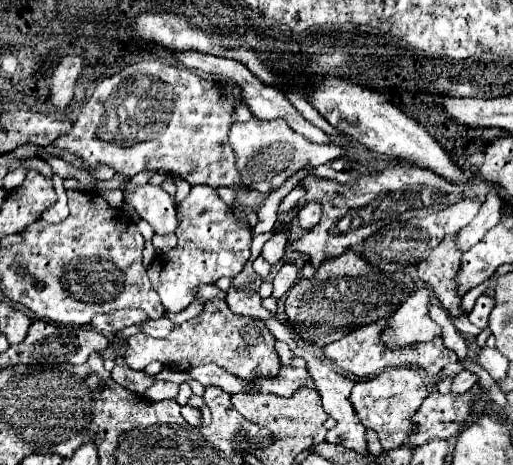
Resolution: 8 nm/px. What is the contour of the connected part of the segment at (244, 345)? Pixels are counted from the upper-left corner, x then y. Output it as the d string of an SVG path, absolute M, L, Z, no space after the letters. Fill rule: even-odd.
M220 297L210 299L202 313L178 327L172 329L172 335L164 339L152 339L144 333L136 333L128 339L124 361L130 369L142 371L148 363L160 361L164 367L176 371L188 371L192 367L200 367L206 363L216 363L224 367L228 373L236 375L244 383L252 383L256 377L274 377L280 371L280 359L274 347L276 339L270 331L266 331L262 319L242 317L228 309L226 301Z

